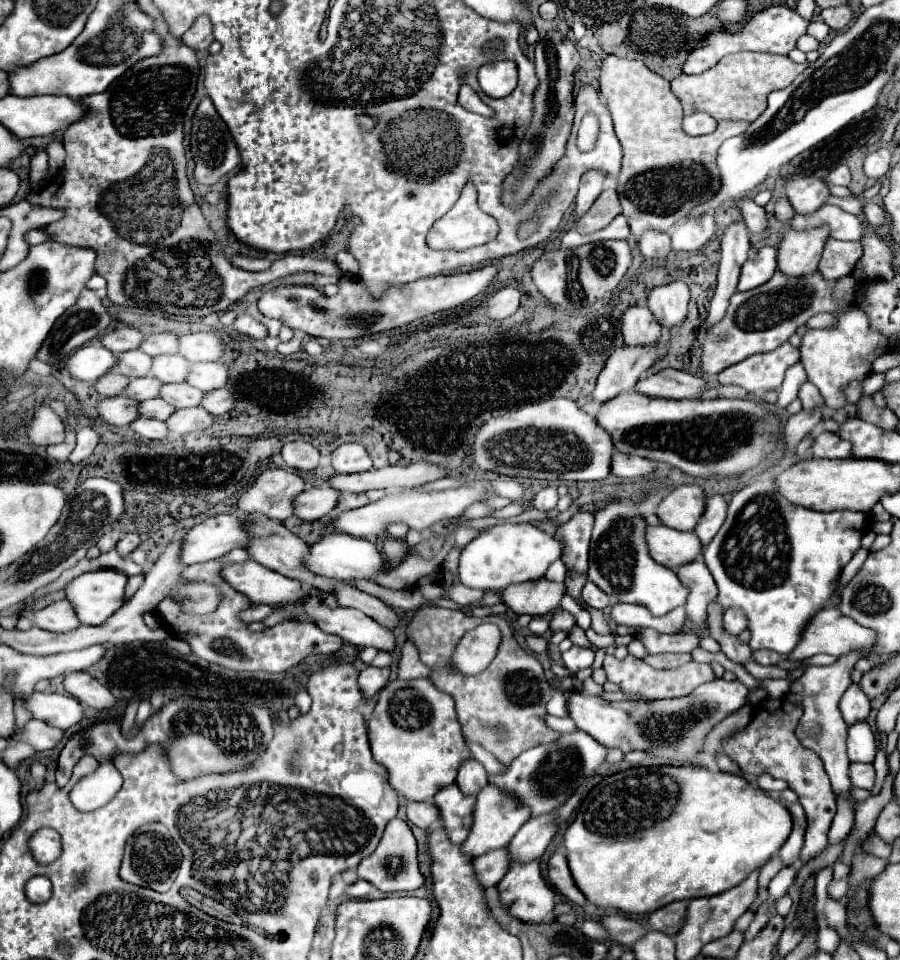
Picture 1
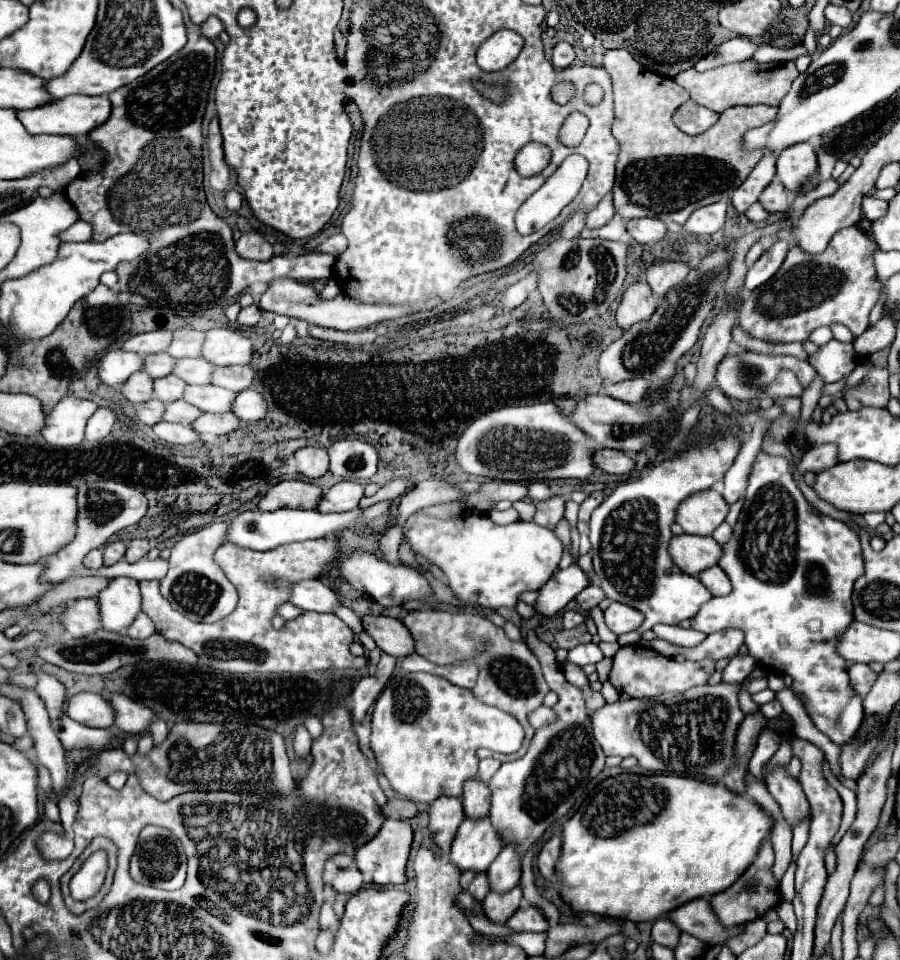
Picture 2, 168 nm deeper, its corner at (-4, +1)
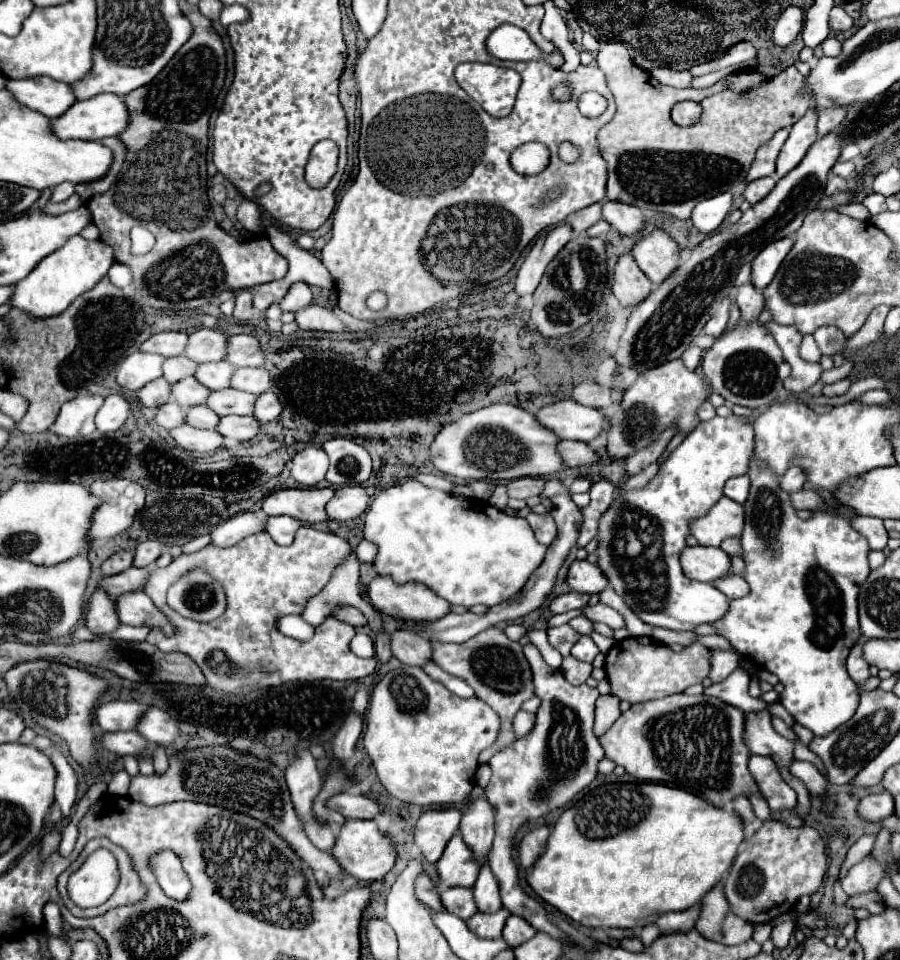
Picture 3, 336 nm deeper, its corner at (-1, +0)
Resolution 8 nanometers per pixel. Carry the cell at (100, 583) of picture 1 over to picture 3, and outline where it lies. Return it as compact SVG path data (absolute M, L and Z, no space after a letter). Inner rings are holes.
M142 591L124 593L116 599L116 611L122 623L134 625L134 627L150 627L150 629L162 629L168 637L174 635L174 625L166 621L166 615L146 597Z

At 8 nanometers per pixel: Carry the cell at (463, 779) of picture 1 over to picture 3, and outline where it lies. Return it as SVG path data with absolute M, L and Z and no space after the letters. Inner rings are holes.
M474 799L462 809L460 833L464 843L472 849L474 859L480 867L486 865L486 853L494 839L494 807L486 799Z

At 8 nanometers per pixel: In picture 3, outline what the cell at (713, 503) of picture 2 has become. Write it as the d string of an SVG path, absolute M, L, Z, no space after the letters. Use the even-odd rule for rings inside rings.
M722 497L708 515L690 523L692 535L704 547L720 547L724 539L740 537L744 525L744 507L728 497Z

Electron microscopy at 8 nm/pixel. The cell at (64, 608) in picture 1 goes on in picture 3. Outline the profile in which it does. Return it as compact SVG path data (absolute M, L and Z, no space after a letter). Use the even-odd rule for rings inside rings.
M98 589L92 595L88 613L86 613L86 627L92 633L112 633L116 627L120 625L118 621L118 613L116 613L116 603L110 595L102 593L102 589Z

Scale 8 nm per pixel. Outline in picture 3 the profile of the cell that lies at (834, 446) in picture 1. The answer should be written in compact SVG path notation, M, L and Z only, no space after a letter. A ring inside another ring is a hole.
M790 467L784 473L784 477L780 479L780 485L782 485L782 489L786 489L786 493L794 493L794 491L800 491L802 489L804 481L806 481L804 471L800 467Z

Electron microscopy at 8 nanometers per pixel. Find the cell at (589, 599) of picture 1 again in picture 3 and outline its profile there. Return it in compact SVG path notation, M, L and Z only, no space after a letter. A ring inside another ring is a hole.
M568 591L568 593L562 593L558 597L554 597L548 605L548 609L552 613L566 613L570 609L582 609L586 607L590 601L590 595L586 593L576 593L576 591Z

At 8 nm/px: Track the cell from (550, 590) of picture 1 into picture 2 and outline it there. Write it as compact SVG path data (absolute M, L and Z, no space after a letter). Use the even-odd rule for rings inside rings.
M569 566L567 570L559 570L553 574L537 592L535 610L543 616L555 616L559 610L563 610L577 594L589 586L587 574L577 566Z

